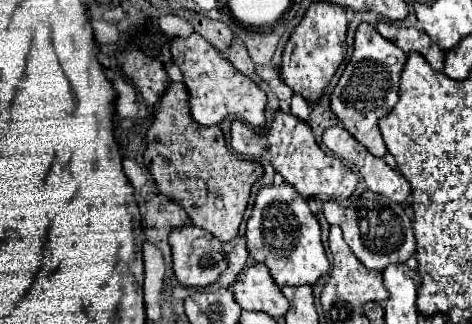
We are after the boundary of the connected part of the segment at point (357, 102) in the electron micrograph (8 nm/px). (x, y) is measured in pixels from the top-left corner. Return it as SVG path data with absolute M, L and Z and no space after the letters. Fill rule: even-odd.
M361 22L355 32L355 44L353 44L353 56L347 62L337 86L331 92L331 110L341 120L345 130L359 140L373 156L383 158L387 154L387 146L381 138L381 132L377 128L377 120L387 116L389 110L399 100L399 72L405 64L405 52L401 48L389 44L373 24Z

